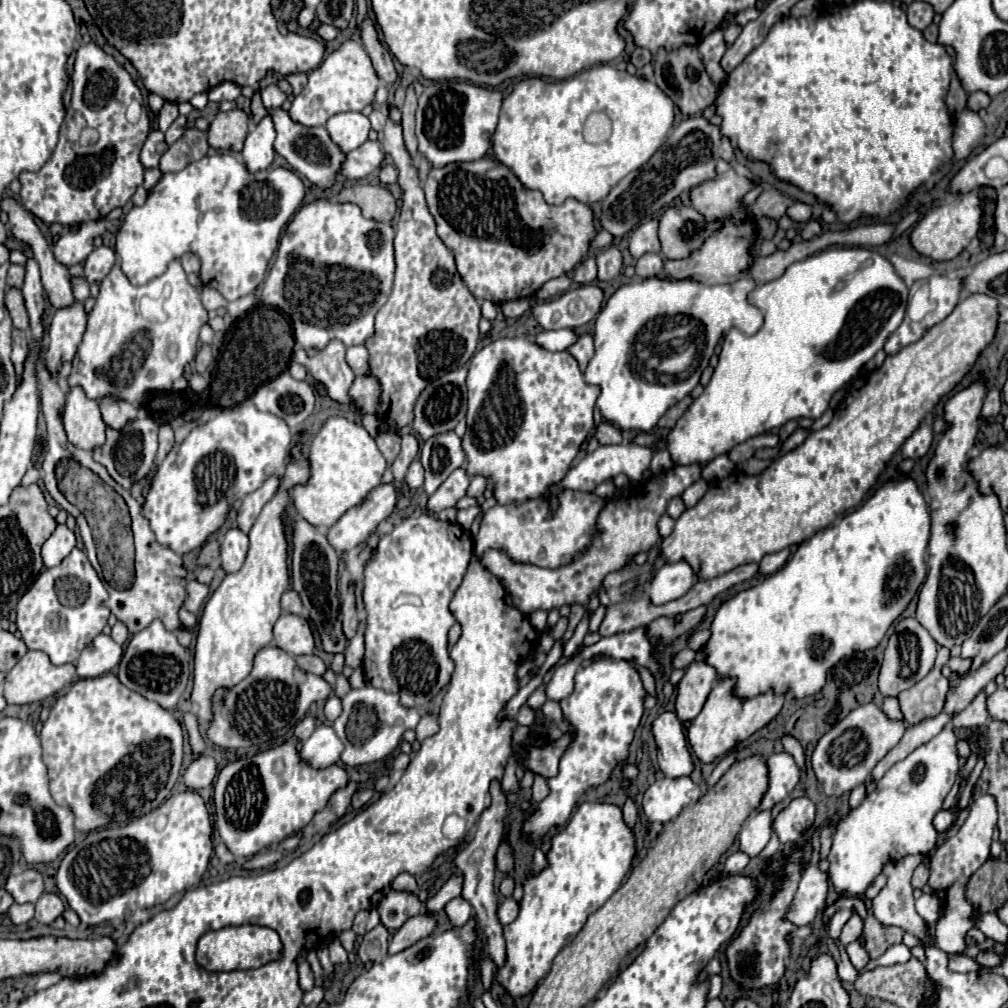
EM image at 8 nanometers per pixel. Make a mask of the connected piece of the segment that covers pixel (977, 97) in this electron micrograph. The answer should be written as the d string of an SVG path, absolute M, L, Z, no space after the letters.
M972 92L970 96L968 96L968 108L970 110L982 110L982 108L986 108L990 104L990 96L986 94L986 92Z

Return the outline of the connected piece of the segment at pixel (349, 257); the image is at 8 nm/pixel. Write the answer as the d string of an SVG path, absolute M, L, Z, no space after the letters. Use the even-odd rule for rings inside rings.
M318 198L304 204L288 222L274 264L262 284L260 302L280 308L292 320L294 340L304 350L324 350L330 340L340 340L346 348L364 344L374 336L374 316L388 300L394 282L394 230L390 224L364 218L362 210L350 202L330 202Z

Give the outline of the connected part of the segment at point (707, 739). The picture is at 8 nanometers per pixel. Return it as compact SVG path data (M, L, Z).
M720 678L714 684L702 712L692 720L692 726L688 728L690 746L692 746L694 754L700 758L700 762L704 762L704 764L716 760L718 756L726 756L728 752L734 750L734 746L738 742L746 740L756 730L764 728L780 712L782 704L784 704L784 696L776 696L772 690L768 690L766 694L748 698L748 700L738 698L734 692L734 686L736 686L736 680Z

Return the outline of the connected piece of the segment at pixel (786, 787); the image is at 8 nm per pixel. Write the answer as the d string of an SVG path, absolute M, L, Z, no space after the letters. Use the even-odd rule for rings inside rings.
M788 752L772 754L766 758L770 770L770 786L762 798L760 810L772 810L778 802L782 802L798 784L800 768L796 766L794 758Z

